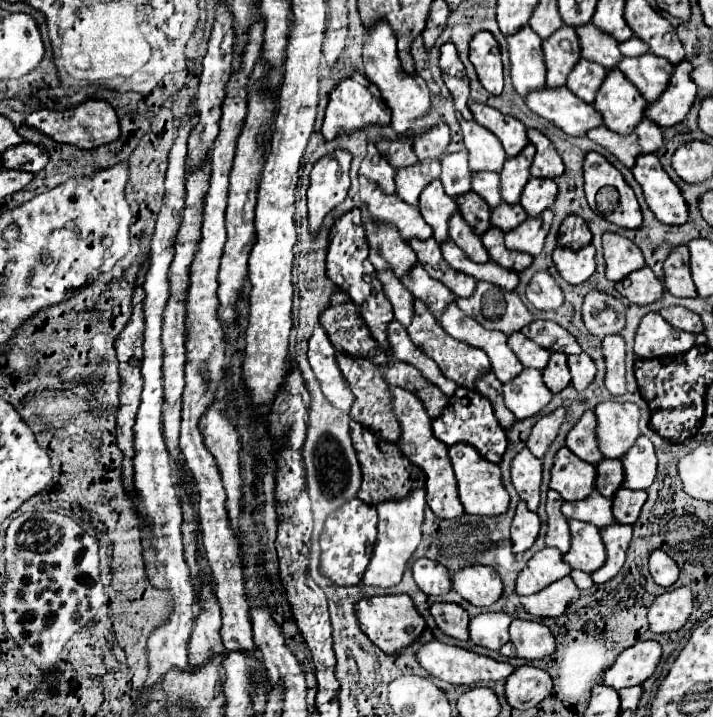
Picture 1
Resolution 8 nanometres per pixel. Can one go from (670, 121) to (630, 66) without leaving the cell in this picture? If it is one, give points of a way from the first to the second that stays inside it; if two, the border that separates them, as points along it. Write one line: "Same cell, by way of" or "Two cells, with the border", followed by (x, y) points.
Two cells, with the border (649, 104), (658, 101), (664, 94), (664, 91), (666, 91), (670, 84), (675, 66)

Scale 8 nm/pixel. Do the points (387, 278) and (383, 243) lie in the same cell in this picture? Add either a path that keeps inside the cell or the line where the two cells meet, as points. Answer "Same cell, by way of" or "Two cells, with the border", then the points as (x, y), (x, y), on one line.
Two cells, with the border (370, 251), (376, 250), (386, 260), (386, 263), (388, 263), (388, 265), (392, 268), (392, 271), (396, 274), (396, 277), (399, 277), (401, 280)

